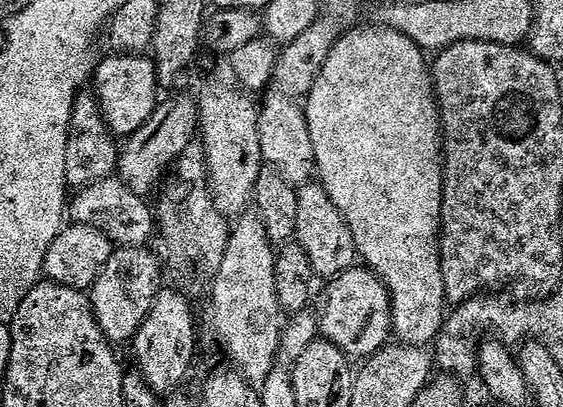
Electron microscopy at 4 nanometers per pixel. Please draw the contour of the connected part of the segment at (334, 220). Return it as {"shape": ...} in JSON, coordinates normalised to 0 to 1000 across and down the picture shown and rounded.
{"shape":[[[538,455],[529,462],[526,597],[547,631],[567,688],[590,688],[631,654],[632,619],[622,565],[570,455]]]}

